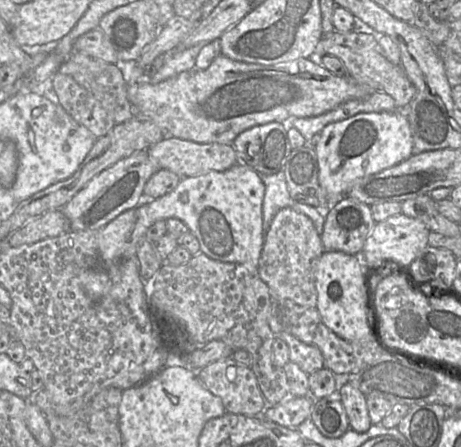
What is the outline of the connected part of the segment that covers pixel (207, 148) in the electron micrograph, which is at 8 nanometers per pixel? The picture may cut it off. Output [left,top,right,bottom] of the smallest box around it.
[147,137,238,178]

